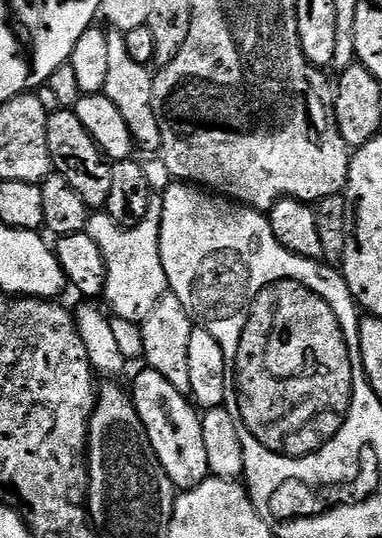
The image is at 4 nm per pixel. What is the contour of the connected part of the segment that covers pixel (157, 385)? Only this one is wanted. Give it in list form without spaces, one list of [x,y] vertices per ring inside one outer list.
[[[143,370],[137,373],[136,380],[130,386],[130,398],[144,426],[147,446],[163,478],[168,478],[174,486],[180,487],[176,489],[192,491],[210,475],[201,412],[193,406],[189,396],[174,389],[174,385],[170,385],[162,373]]]

